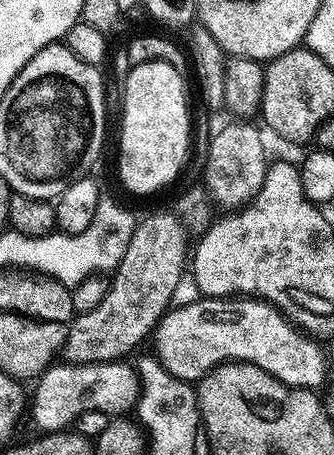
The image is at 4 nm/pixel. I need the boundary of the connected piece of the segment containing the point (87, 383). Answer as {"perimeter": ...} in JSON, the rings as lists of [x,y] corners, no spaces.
{"perimeter":[[[110,361],[98,365],[73,365],[71,363],[56,363],[45,369],[44,372],[40,374],[38,380],[35,382],[35,385],[37,384],[36,390],[34,390],[33,393],[30,393],[30,407],[32,403],[32,421],[39,428],[37,430],[43,431],[45,433],[54,433],[59,429],[67,429],[73,424],[73,422],[75,422],[77,417],[81,417],[86,411],[102,411],[103,413],[107,413],[109,415],[127,414],[129,410],[135,406],[136,399],[139,396],[139,382],[135,370],[129,364],[128,366],[124,364],[126,363],[121,363],[120,361]]]}

